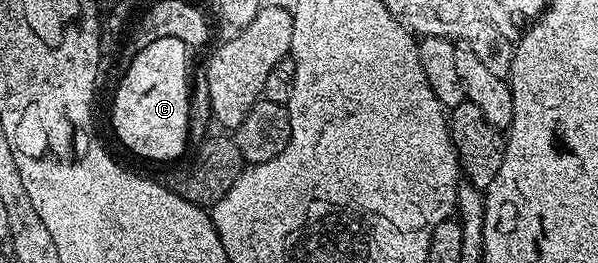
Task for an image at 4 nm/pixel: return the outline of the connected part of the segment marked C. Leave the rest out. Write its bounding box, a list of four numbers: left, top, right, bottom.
[113,39,190,161]

